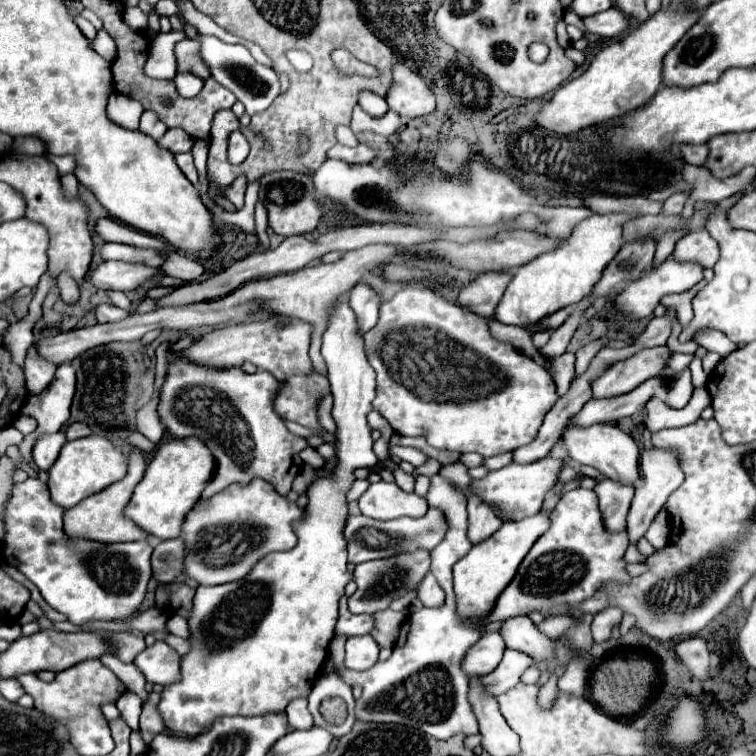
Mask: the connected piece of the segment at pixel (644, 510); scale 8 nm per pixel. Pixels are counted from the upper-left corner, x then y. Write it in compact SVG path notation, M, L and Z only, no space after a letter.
M646 449L640 455L640 471L642 471L642 485L636 487L636 495L632 499L632 507L628 513L628 535L630 543L636 543L650 527L652 519L658 515L658 511L664 507L668 495L678 489L678 485L684 481L684 473L680 469L680 455L676 449Z

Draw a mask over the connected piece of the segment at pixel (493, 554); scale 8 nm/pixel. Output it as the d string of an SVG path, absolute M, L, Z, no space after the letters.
M540 511L520 521L508 521L494 535L476 543L470 549L470 553L454 565L454 591L456 591L458 615L466 619L482 619L482 615L488 615L490 607L494 607L502 589L516 575L516 569L528 555L530 547L542 533L548 531L548 527L550 527L550 515Z

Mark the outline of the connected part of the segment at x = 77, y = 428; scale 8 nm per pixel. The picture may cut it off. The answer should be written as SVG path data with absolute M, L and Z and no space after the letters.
M72 423L72 425L68 425L68 429L66 429L68 441L82 439L82 437L88 437L88 435L92 435L92 431L90 431L90 427L88 427L86 423Z

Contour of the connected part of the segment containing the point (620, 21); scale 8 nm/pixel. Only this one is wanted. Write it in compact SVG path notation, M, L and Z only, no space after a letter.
M610 7L608 11L602 11L592 17L584 17L582 21L588 33L600 37L618 37L628 29L628 17L622 15L622 11L616 7Z

